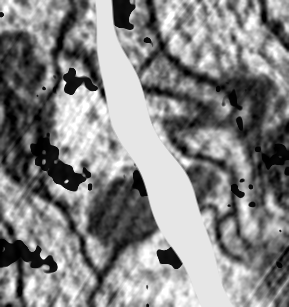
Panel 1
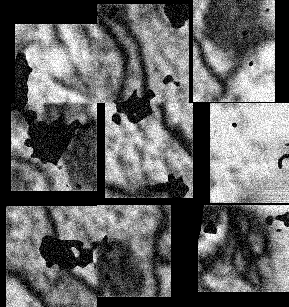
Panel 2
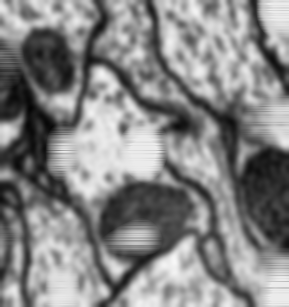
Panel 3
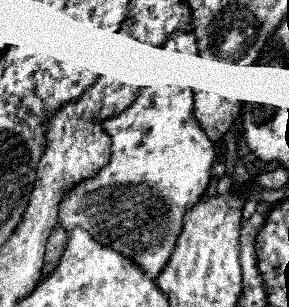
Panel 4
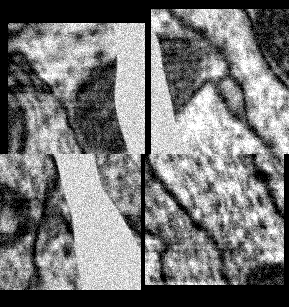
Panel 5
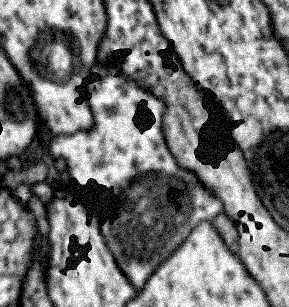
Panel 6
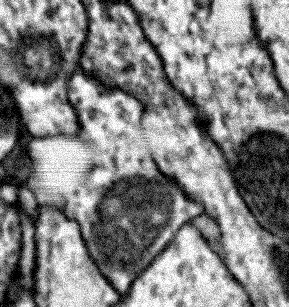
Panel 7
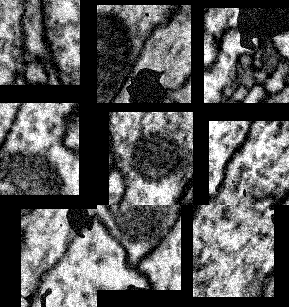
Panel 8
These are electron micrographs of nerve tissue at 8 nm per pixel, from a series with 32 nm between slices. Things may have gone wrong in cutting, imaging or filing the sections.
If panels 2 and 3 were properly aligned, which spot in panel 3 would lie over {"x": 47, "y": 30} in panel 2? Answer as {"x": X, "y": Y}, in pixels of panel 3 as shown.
{"x": 206, "y": 221}

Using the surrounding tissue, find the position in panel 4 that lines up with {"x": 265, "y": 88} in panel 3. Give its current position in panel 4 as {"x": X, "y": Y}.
{"x": 8, "y": 78}

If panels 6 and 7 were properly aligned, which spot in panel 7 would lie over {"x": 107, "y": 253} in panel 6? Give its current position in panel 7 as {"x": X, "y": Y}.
{"x": 90, "y": 255}

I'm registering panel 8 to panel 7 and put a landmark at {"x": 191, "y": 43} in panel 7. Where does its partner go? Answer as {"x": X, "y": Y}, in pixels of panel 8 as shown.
{"x": 264, "y": 219}

